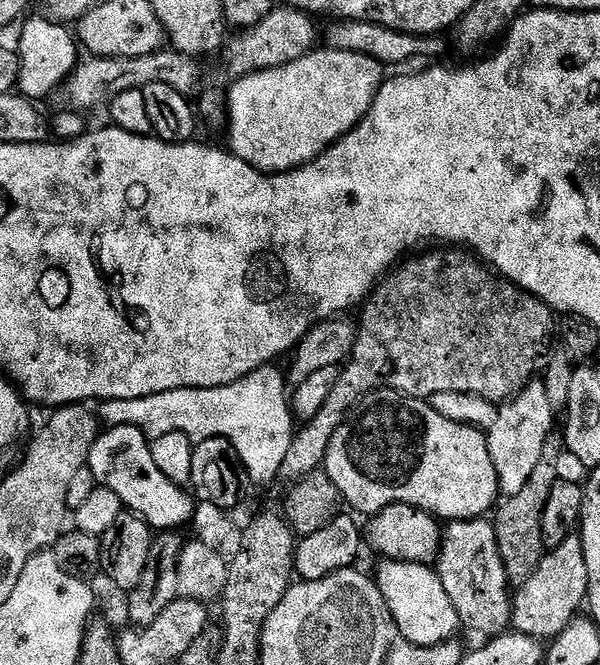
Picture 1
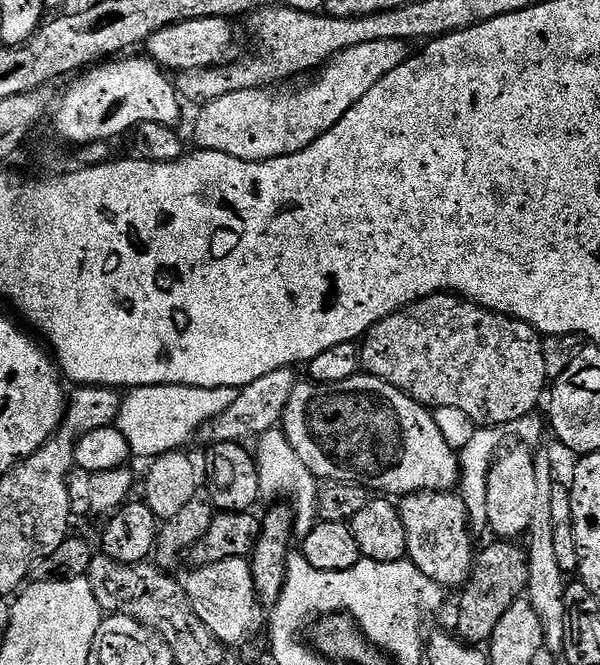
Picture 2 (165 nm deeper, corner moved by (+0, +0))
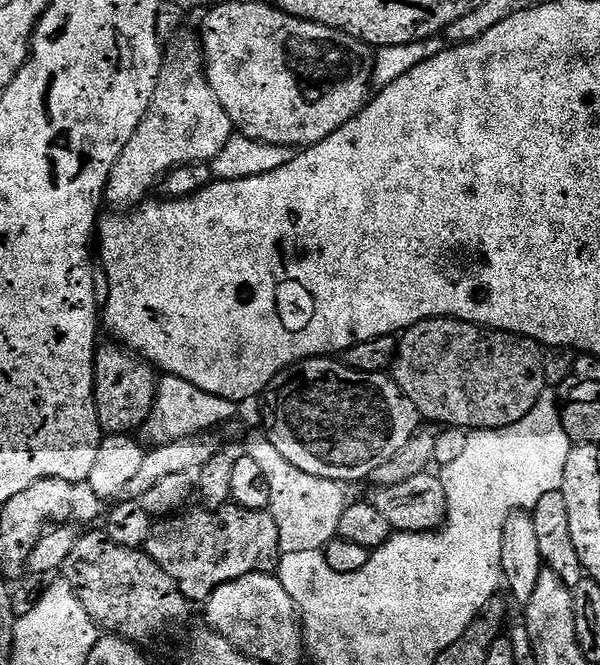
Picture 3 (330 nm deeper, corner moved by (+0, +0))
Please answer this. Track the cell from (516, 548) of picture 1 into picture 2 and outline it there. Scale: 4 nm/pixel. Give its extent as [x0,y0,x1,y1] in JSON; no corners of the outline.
[454,539,528,646]

